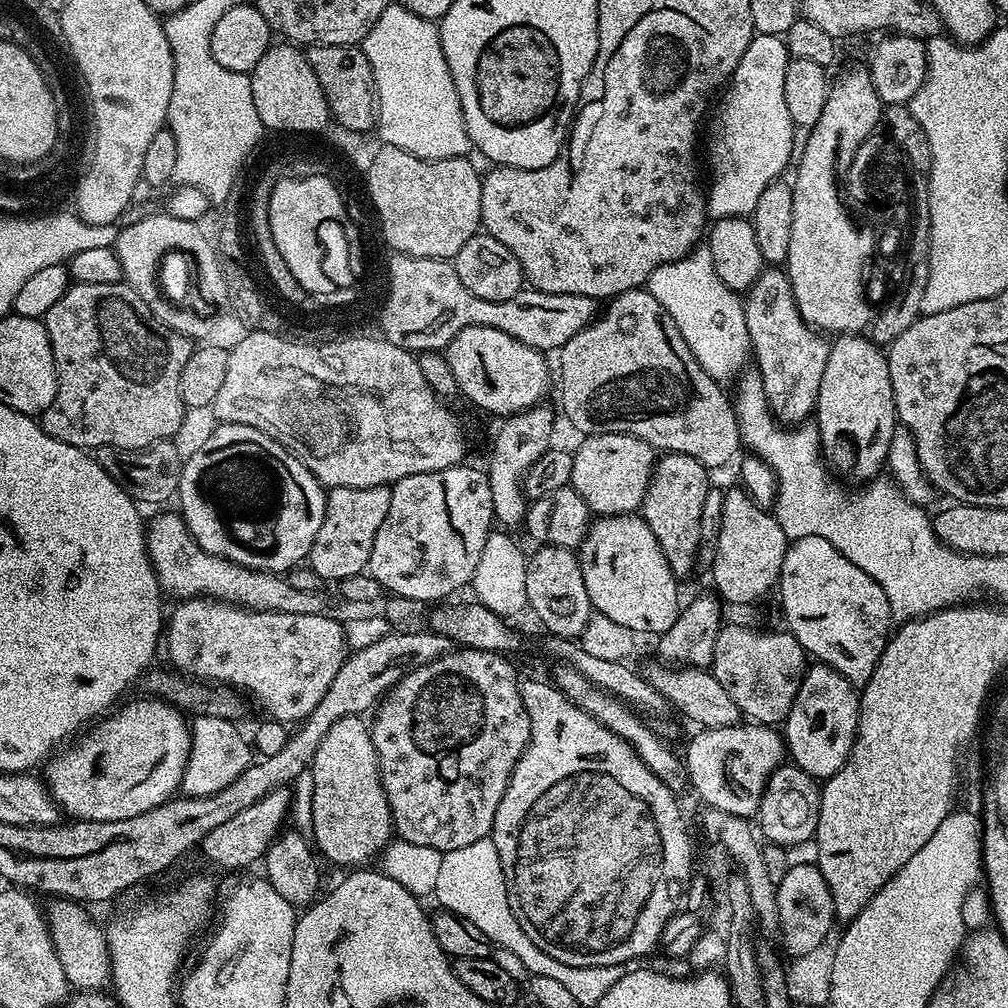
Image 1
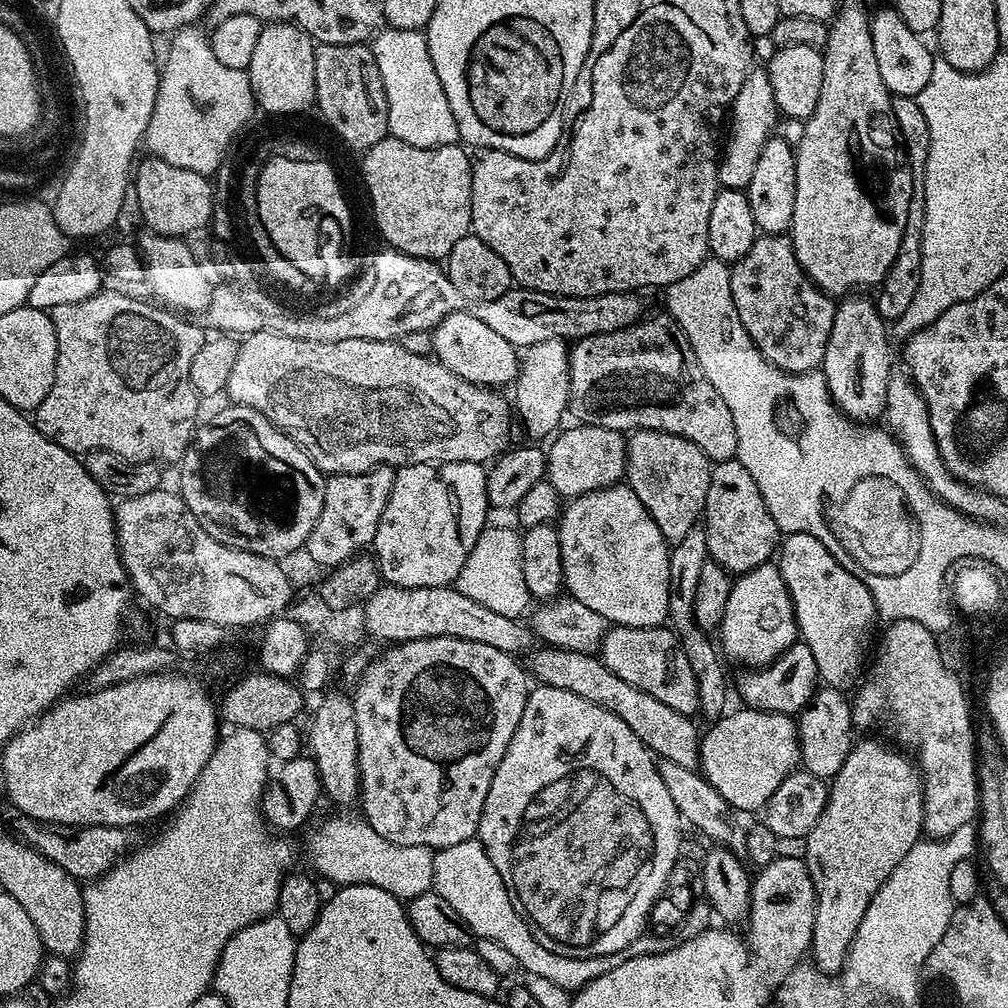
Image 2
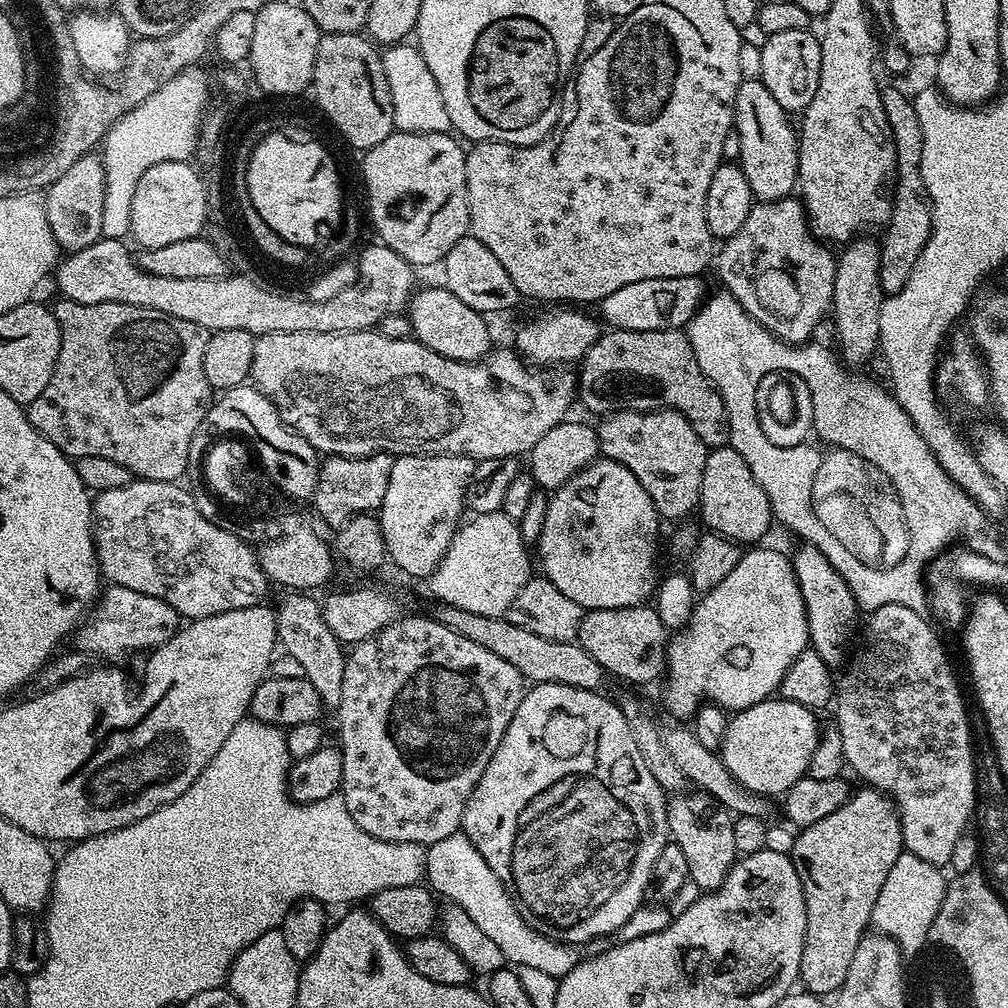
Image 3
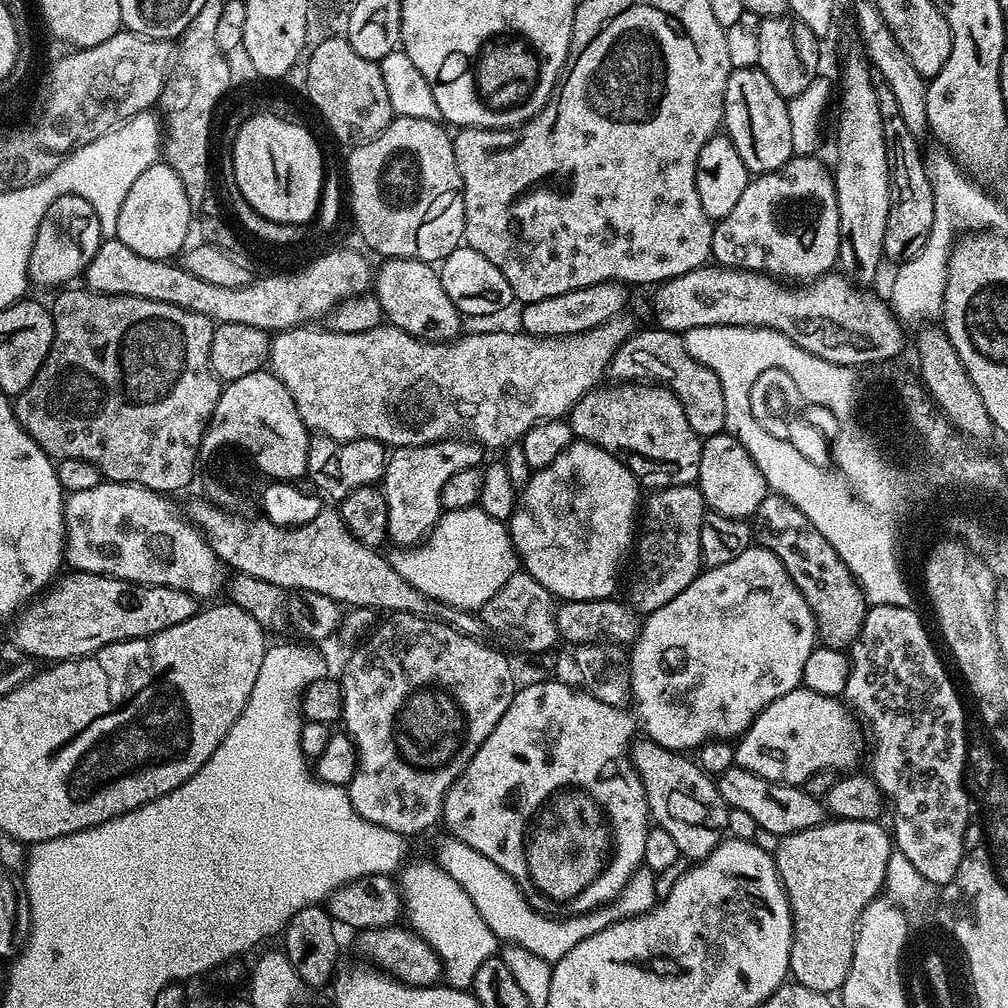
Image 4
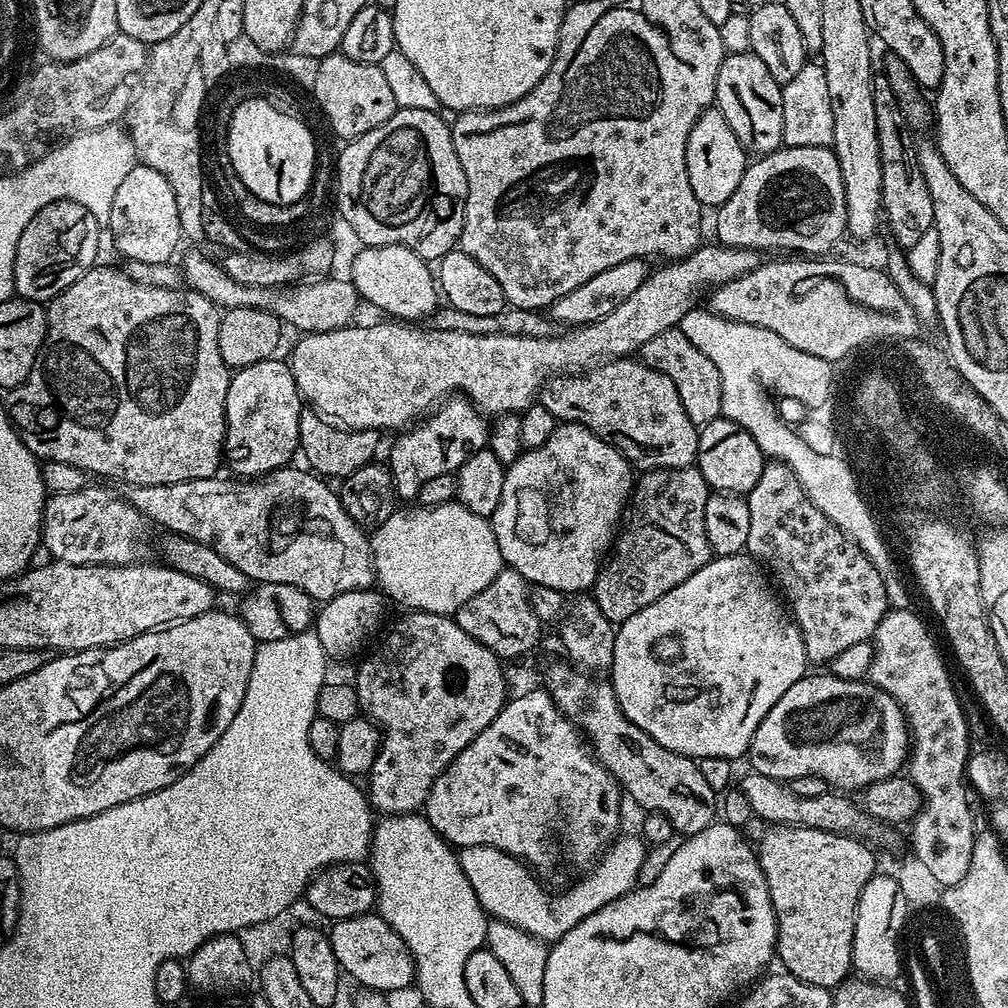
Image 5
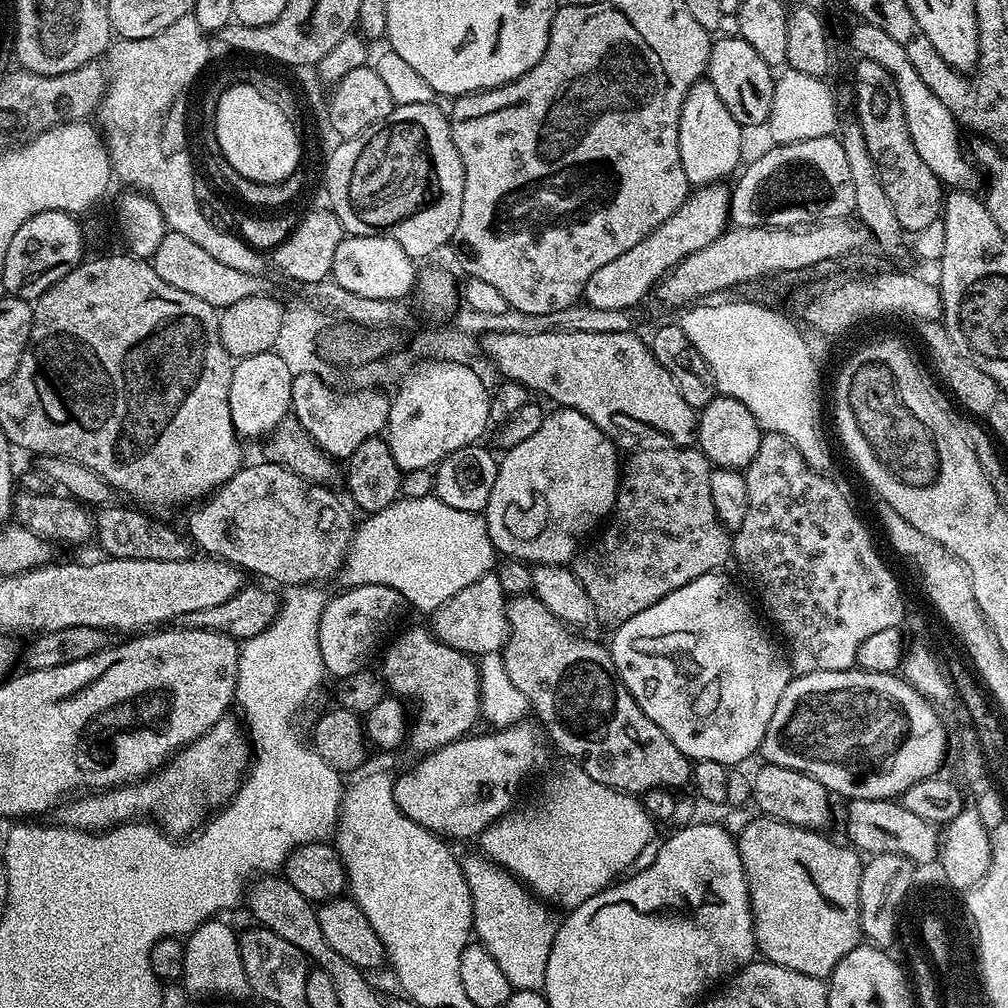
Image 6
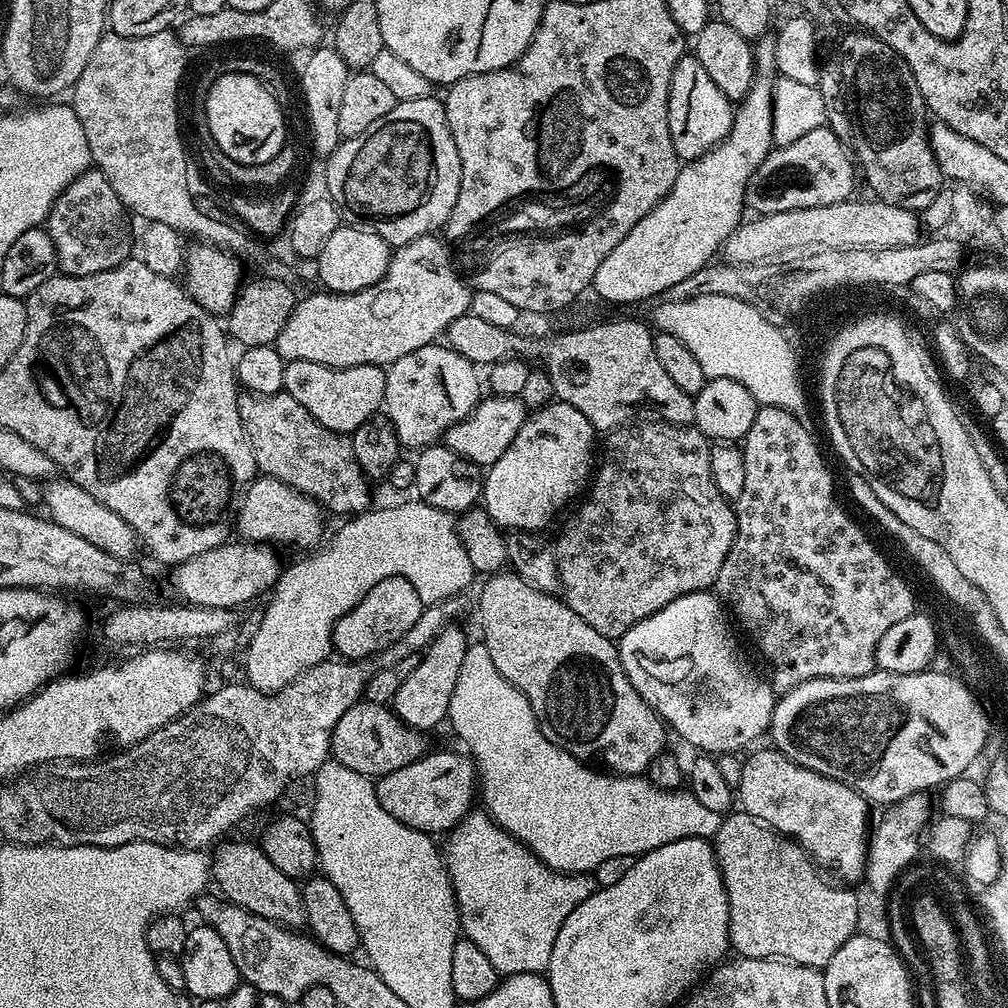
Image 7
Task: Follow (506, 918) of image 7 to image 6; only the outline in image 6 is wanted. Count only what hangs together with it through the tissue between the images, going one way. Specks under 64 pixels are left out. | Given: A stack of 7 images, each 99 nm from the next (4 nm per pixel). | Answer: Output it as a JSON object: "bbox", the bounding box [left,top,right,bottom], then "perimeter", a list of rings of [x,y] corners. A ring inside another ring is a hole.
{"bbox":[463,856,557,992],"perimeter":[[[487,856],[463,857],[464,877],[470,886],[472,899],[472,931],[475,939],[498,962],[502,974],[510,978],[513,990],[539,992],[546,982],[546,962],[556,937],[557,917],[552,917],[549,905],[531,895],[519,880],[503,868],[497,868]]]}

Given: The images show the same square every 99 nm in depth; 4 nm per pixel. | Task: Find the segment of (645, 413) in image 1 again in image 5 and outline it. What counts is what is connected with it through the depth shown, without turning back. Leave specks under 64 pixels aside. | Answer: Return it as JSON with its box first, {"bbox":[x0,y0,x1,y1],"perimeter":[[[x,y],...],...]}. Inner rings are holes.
{"bbox":[639,326,722,426],"perimeter":[[[677,326],[670,330],[662,330],[662,334],[650,338],[640,347],[639,359],[649,364],[654,370],[666,374],[670,382],[674,382],[674,390],[678,390],[678,398],[682,398],[682,406],[697,426],[714,422],[722,414],[722,374],[690,338],[686,338],[683,327]]]}

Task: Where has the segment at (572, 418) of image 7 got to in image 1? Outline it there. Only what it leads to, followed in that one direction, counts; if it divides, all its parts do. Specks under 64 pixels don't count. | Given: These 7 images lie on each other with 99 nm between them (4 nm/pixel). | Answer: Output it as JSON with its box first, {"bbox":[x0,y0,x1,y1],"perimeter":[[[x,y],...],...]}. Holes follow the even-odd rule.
{"bbox":[578,512,682,634],"perimeter":[[[623,512],[593,519],[578,557],[589,602],[599,615],[637,634],[659,634],[678,622],[682,607],[678,577],[670,570],[666,554],[662,554],[662,546],[643,515]]]}

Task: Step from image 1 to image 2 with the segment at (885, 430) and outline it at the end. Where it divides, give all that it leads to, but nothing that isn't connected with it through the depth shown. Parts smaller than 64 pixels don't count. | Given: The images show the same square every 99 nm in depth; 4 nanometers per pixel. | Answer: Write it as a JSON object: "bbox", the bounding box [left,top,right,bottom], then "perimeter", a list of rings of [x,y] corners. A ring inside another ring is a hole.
{"bbox":[822,294,894,422],"perimeter":[[[849,294],[837,303],[822,371],[833,402],[849,420],[876,422],[884,415],[888,379],[894,375],[888,332],[890,336],[889,325],[864,294]]]}

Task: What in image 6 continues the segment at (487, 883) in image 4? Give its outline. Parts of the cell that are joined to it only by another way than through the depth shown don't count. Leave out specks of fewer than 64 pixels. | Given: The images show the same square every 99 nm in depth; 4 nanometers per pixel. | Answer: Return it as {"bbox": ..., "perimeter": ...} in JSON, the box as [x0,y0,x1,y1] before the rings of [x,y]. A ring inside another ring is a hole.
{"bbox":[478,770,657,910],"perimeter":[[[572,770],[569,776],[553,778],[552,789],[545,794],[540,812],[513,810],[480,833],[478,843],[483,855],[497,868],[503,868],[519,880],[531,895],[549,905],[557,904],[563,910],[571,910],[586,902],[586,898],[594,898],[594,894],[607,888],[621,874],[627,873],[633,867],[631,864],[647,850],[656,828],[657,821],[646,814],[643,803],[635,795],[619,792],[617,788],[608,788],[594,782],[594,778],[585,772]]]}

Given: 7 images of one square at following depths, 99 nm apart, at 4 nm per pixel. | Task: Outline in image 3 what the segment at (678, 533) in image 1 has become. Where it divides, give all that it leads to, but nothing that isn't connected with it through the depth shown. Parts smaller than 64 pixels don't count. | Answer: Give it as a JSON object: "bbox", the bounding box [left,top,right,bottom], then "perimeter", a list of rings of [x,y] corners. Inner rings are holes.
{"bbox":[595,408,709,521],"perimeter":[[[669,408],[658,412],[613,412],[599,423],[595,430],[601,453],[626,466],[642,482],[642,490],[650,494],[665,521],[680,520],[697,511],[709,449],[682,414]]]}

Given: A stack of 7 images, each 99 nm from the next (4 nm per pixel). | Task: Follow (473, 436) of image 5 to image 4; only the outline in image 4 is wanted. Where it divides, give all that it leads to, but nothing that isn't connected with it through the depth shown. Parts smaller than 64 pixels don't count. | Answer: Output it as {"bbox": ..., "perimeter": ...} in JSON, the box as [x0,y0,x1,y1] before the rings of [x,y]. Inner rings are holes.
{"bbox":[382,438,481,546],"perimeter":[[[453,438],[450,440],[439,440],[433,444],[423,444],[413,448],[393,448],[387,453],[384,462],[384,479],[382,491],[386,500],[386,510],[389,511],[388,537],[389,541],[396,546],[415,546],[422,540],[428,539],[429,532],[435,528],[442,515],[440,499],[442,498],[442,486],[446,486],[453,474],[458,470],[475,468],[481,462],[481,445],[468,438]]]}

